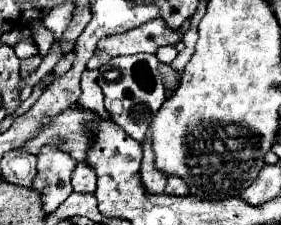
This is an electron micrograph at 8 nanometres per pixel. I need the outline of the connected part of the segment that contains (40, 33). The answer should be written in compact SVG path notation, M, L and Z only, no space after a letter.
M38 21L32 25L31 32L34 41L38 45L40 55L42 57L46 56L55 40L53 32L45 28L41 21Z

